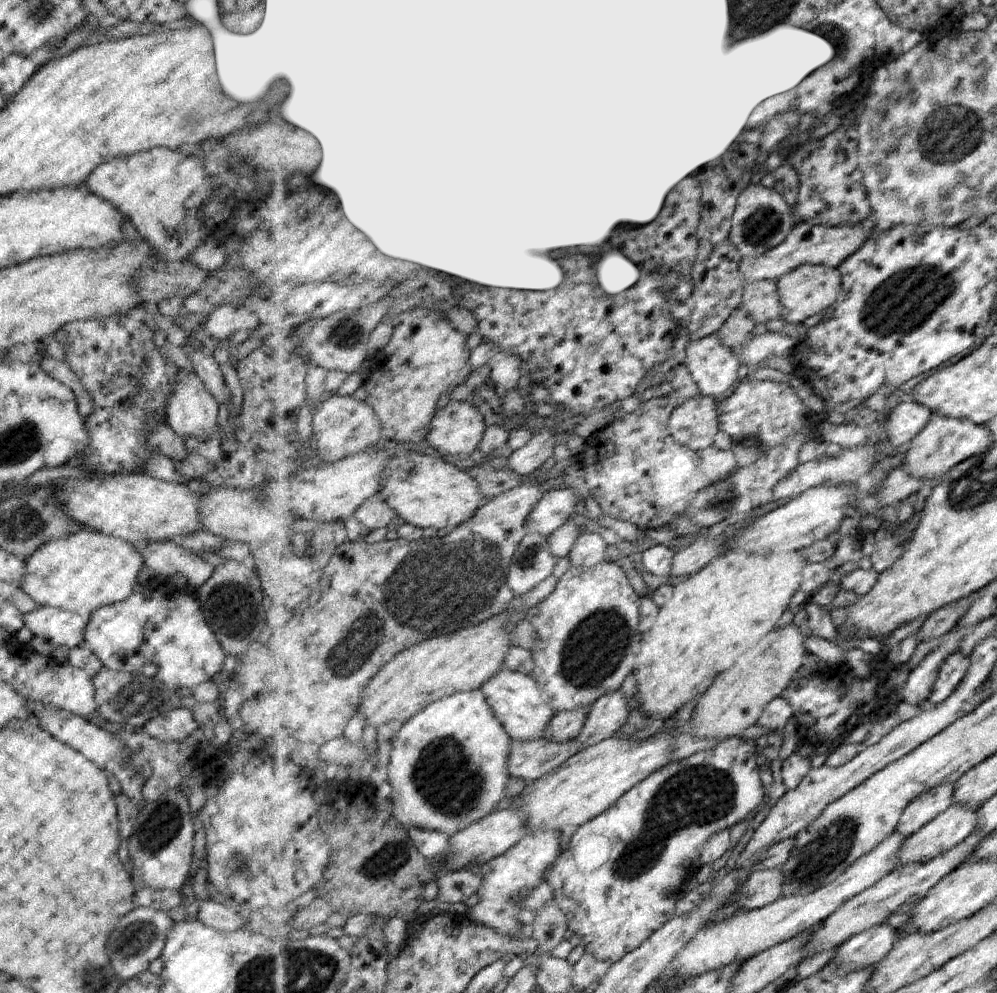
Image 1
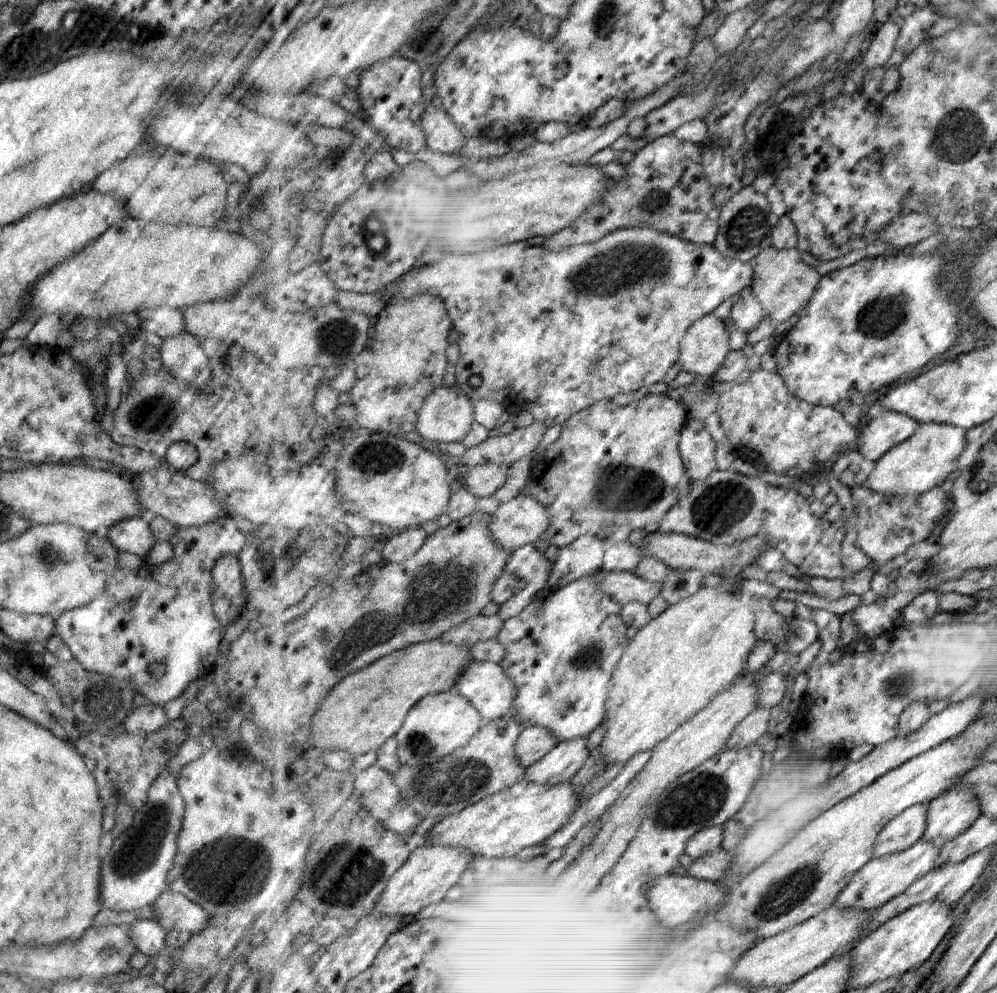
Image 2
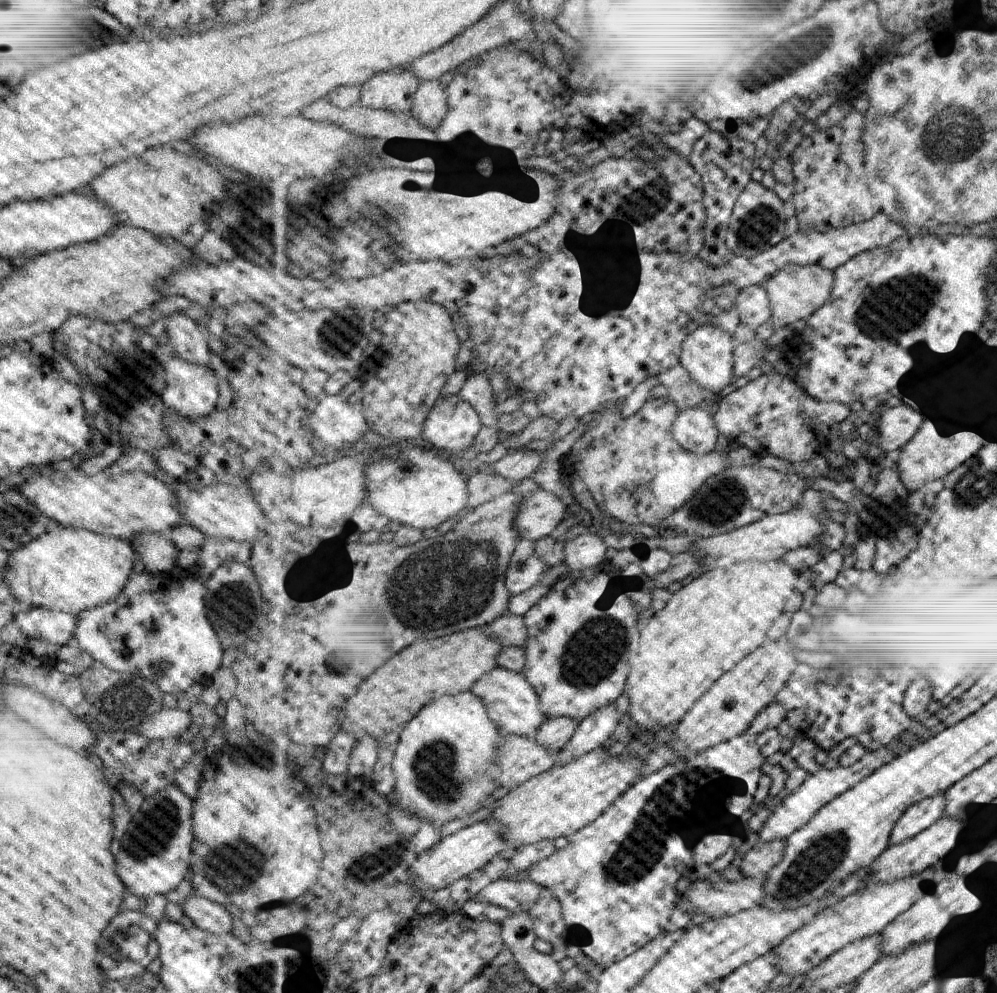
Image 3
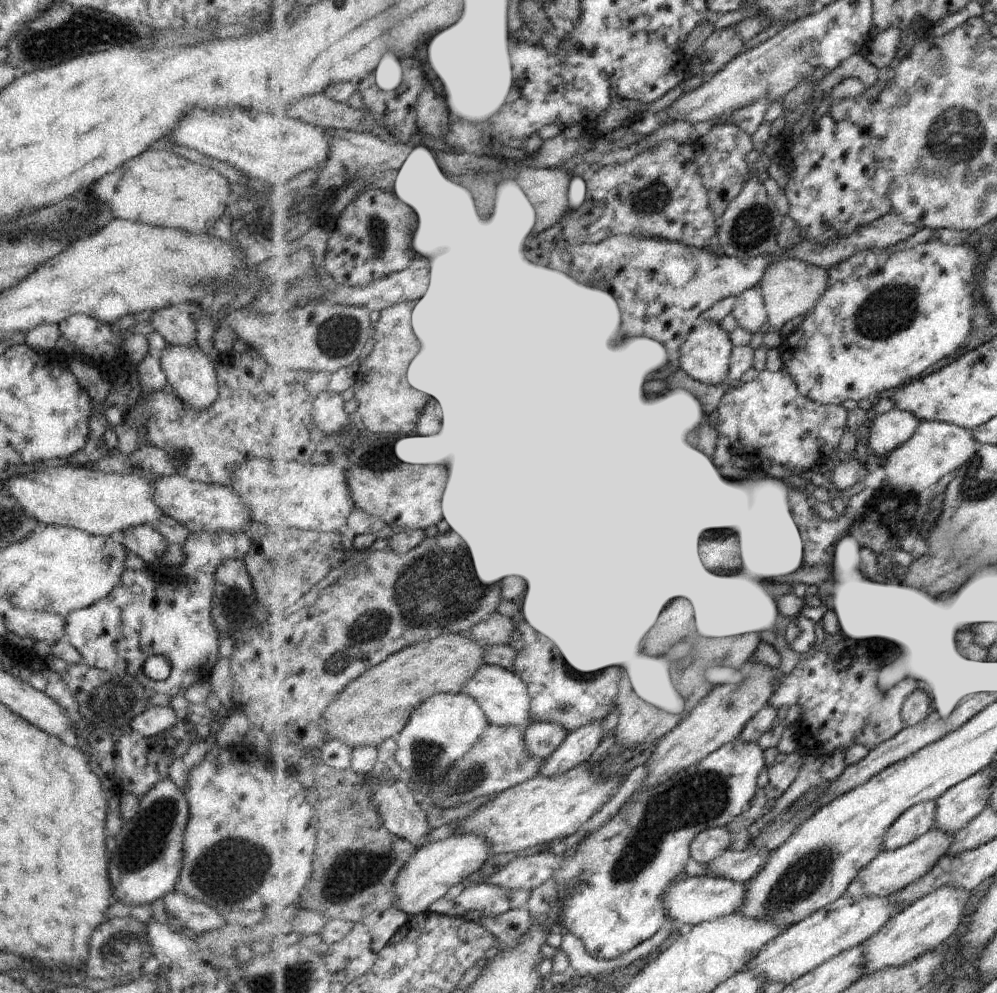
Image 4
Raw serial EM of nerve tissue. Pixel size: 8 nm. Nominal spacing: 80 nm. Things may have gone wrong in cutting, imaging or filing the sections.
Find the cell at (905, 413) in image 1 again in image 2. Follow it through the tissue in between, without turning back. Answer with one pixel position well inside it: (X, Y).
(890, 429)

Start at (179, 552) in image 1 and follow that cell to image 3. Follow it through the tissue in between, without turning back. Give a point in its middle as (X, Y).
(158, 554)

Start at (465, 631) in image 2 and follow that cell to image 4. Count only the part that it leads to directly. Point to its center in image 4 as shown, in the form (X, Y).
(496, 630)

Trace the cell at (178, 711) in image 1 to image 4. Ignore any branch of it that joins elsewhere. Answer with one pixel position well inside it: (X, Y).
(154, 720)

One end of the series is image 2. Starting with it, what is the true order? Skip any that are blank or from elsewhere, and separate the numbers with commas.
2, 4, 3, 1

